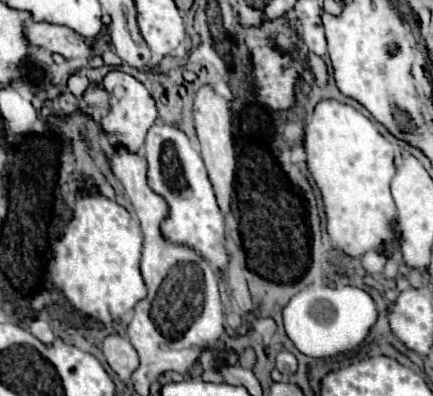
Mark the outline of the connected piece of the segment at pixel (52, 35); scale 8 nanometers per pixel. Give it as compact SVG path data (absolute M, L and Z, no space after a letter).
M26 22L26 38L32 46L62 58L90 58L92 46L72 28L48 22Z

